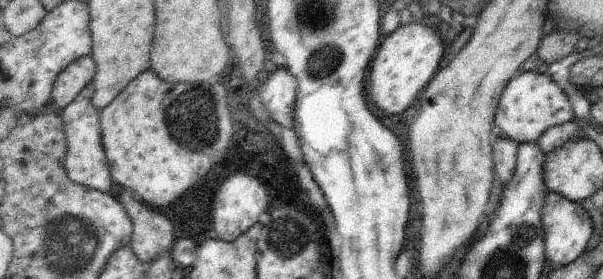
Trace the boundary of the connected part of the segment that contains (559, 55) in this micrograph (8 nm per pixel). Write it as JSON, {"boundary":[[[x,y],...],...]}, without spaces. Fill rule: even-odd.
{"boundary":[[[553,30],[542,38],[536,54],[542,62],[552,65],[572,54],[572,48],[576,42],[580,42],[578,32],[566,32],[566,30]]]}

